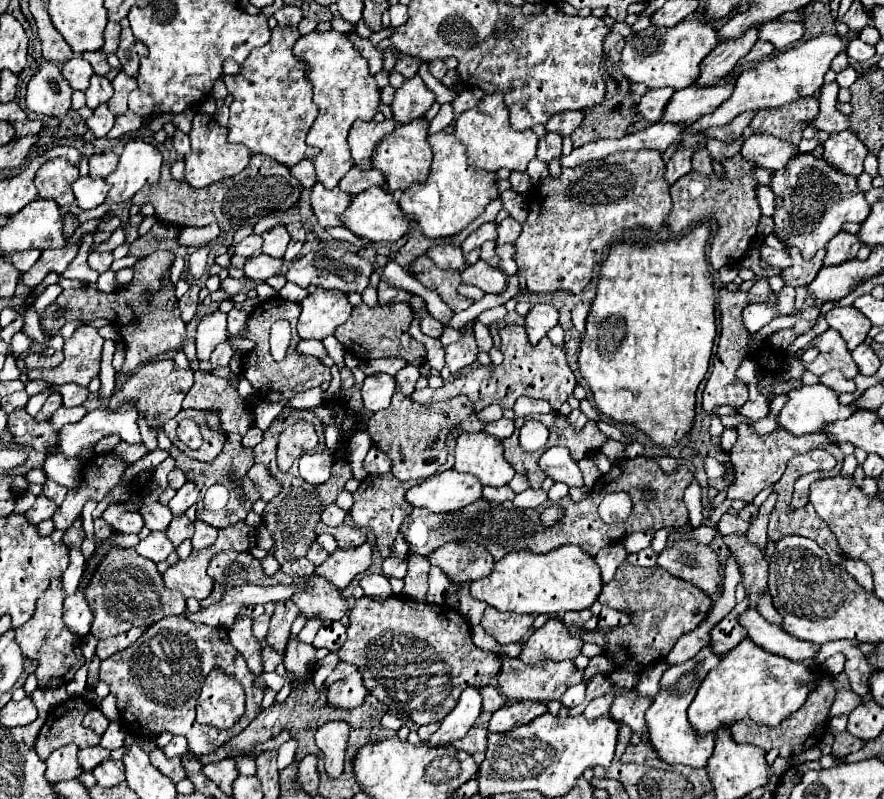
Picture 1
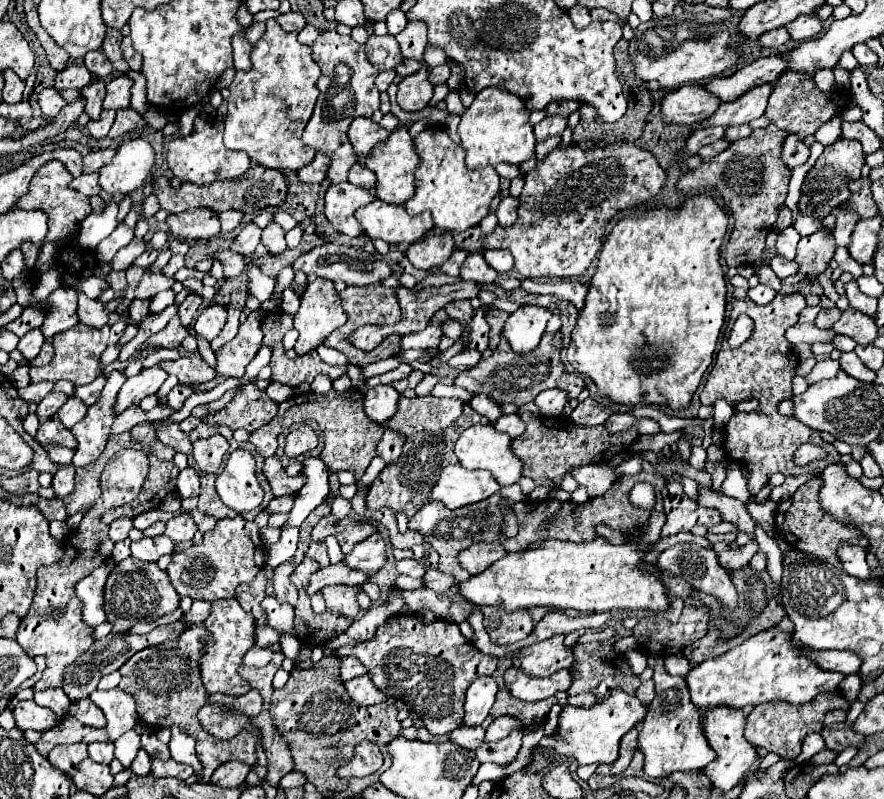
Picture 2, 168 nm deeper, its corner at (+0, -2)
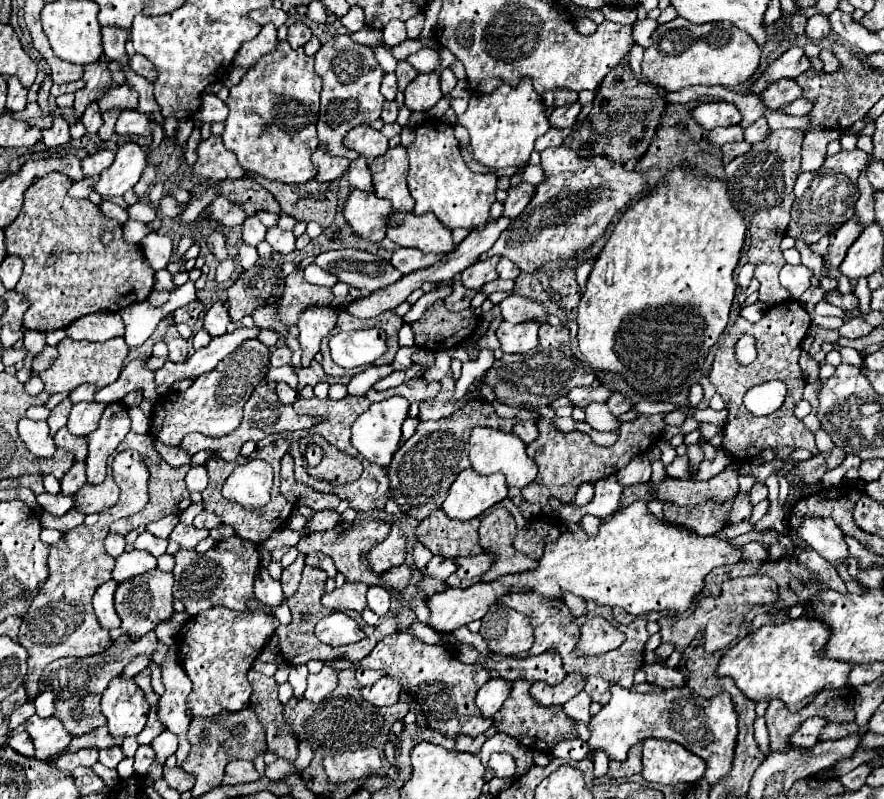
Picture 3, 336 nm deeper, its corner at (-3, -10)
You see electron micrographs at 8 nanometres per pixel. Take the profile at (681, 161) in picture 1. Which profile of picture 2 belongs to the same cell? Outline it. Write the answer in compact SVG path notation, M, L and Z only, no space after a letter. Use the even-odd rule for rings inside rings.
M709 127L709 129L699 129L699 131L695 131L695 133L687 139L687 145L685 145L685 147L687 147L687 153L689 153L689 155L697 155L703 145L715 143L717 139L723 137L723 133L725 133L723 127Z

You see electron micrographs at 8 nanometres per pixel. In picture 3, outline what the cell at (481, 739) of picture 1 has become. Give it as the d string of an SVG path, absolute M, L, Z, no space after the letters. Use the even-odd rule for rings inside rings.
M458 735L456 737L456 751L466 751L466 753L478 753L486 741L486 735L470 737L470 735Z

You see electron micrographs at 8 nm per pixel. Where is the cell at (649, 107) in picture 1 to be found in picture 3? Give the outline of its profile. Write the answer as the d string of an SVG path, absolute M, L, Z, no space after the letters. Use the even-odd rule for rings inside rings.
M714 101L714 103L698 105L696 109L692 109L692 117L708 131L714 127L738 125L742 121L742 115L736 109L736 105L726 103L726 101Z

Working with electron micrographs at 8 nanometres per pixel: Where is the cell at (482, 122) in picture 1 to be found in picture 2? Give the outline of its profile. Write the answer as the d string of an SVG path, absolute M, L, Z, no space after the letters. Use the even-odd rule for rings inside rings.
M487 87L485 91L477 93L473 105L461 115L459 137L467 151L467 165L471 169L483 169L487 165L495 167L499 163L521 165L523 161L535 157L537 141L525 105L515 95L495 87Z

